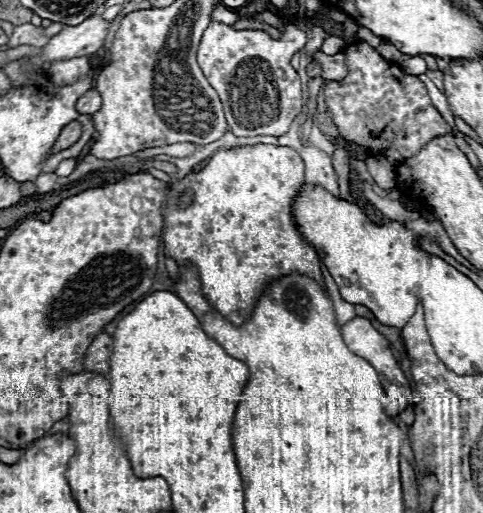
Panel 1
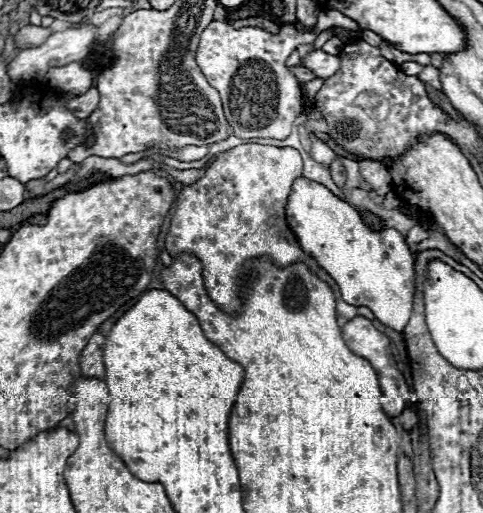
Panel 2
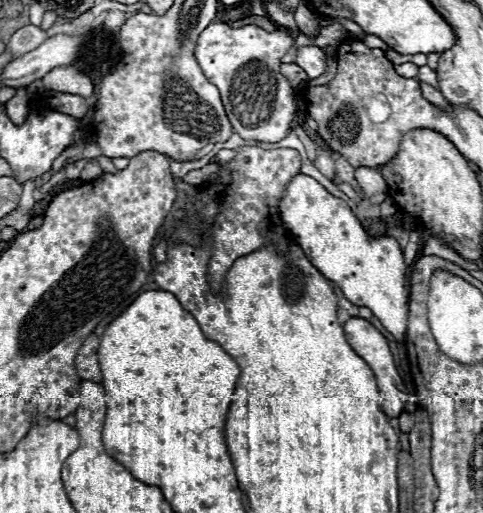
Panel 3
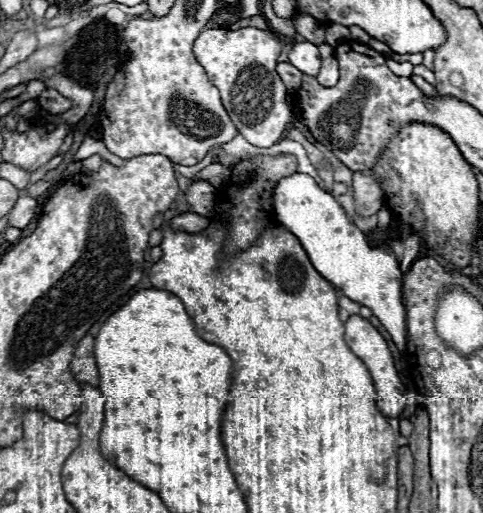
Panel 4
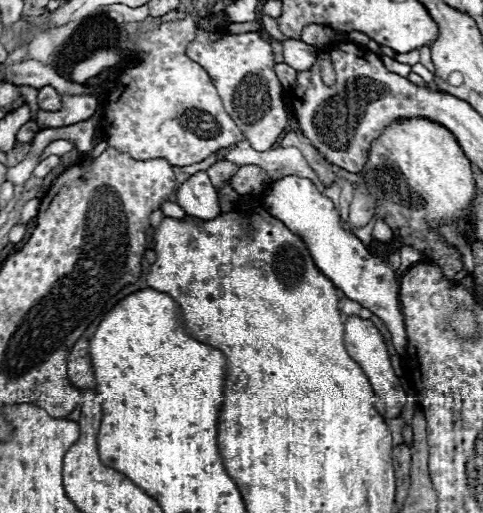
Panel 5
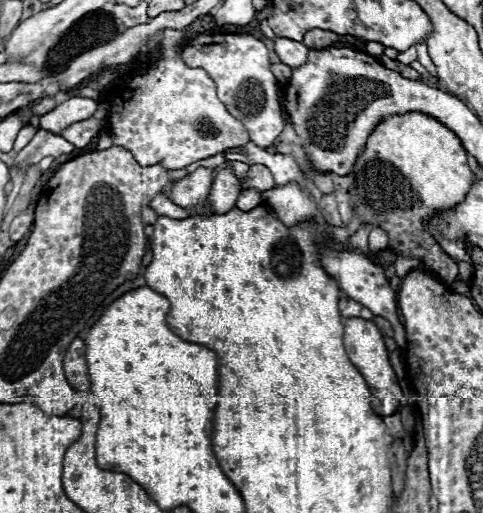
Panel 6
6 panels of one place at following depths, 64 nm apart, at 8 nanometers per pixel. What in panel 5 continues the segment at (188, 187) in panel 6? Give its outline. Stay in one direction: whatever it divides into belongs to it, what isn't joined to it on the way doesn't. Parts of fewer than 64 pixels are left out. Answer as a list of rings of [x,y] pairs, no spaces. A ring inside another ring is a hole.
[[[204,170],[192,174],[176,188],[176,202],[188,216],[196,216],[200,220],[212,220],[220,214],[216,190]]]

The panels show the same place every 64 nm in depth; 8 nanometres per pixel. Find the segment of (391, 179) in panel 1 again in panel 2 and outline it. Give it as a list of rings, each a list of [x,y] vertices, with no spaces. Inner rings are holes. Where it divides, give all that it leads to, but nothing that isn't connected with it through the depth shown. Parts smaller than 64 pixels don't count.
[[[360,162],[360,174],[370,190],[374,190],[378,196],[386,196],[392,190],[392,180],[384,162]]]

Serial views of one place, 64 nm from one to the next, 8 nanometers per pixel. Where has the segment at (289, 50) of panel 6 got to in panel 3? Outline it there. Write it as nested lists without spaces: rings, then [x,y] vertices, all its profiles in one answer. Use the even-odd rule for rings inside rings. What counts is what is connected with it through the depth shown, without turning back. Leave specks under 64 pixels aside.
[[[300,46],[296,50],[296,64],[308,74],[308,78],[318,78],[326,70],[326,56],[318,46]]]

